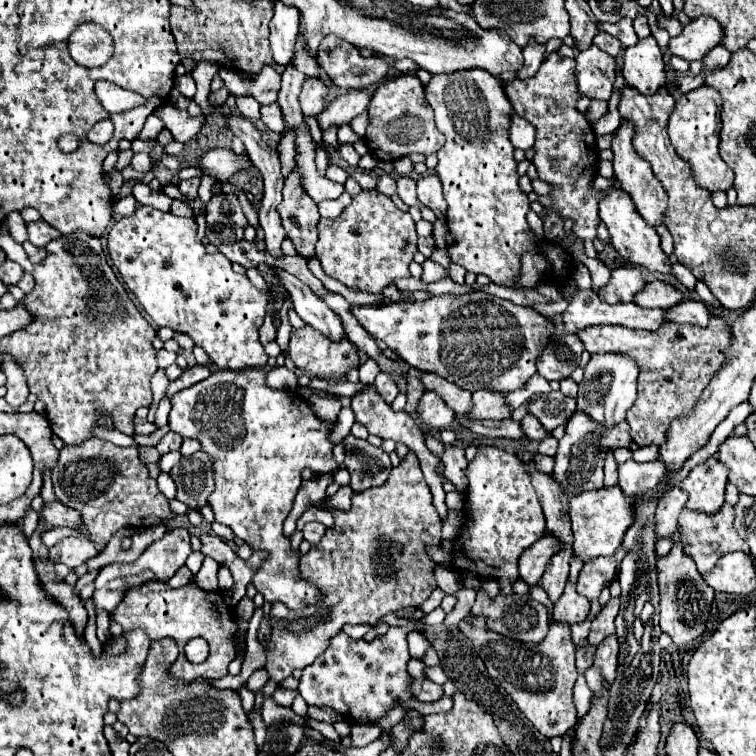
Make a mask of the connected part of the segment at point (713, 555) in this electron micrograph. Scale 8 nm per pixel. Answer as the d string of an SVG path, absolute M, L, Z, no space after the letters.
M728 502L712 516L684 508L684 512L680 512L678 516L678 534L680 534L684 554L688 554L696 562L700 574L710 572L718 562L718 558L722 558L728 552L736 552L736 550L748 552L748 544L744 544L744 540L734 530L734 506Z

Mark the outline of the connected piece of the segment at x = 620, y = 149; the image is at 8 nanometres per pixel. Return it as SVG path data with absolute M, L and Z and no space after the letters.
M624 120L620 122L620 126L616 128L614 132L614 138L612 138L612 152L614 152L614 176L616 180L622 184L622 190L626 190L638 210L638 214L652 226L656 226L658 222L662 222L664 218L664 212L666 212L666 206L668 206L668 198L666 198L666 192L664 188L660 186L660 182L656 180L656 176L652 174L652 168L650 164L634 150L632 146L632 136L634 136L634 130L632 130L632 122L630 120Z

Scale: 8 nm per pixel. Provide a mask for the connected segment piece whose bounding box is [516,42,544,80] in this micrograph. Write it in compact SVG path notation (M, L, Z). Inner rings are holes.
M532 42L530 46L524 48L524 68L516 74L518 80L526 80L526 78L532 78L540 64L542 64L542 58L544 58L544 44L538 44L538 42Z

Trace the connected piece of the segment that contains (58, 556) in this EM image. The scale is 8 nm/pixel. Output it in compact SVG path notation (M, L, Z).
M80 524L80 526L76 526L76 530L80 532L80 536L62 538L60 542L56 542L50 548L50 560L52 560L52 564L60 564L62 562L68 568L76 568L76 566L84 564L86 560L90 560L90 558L100 554L96 544L84 532L84 526Z

